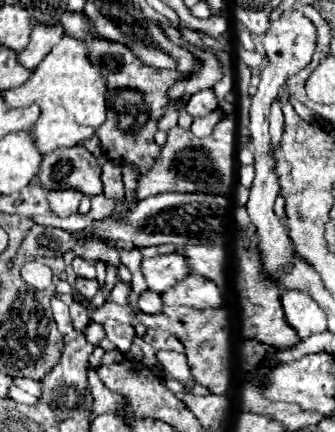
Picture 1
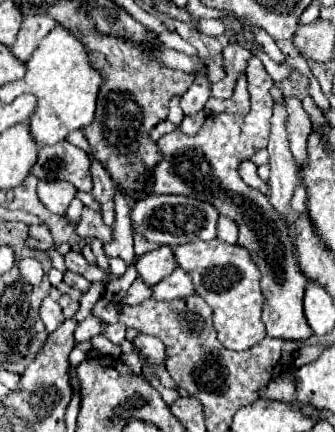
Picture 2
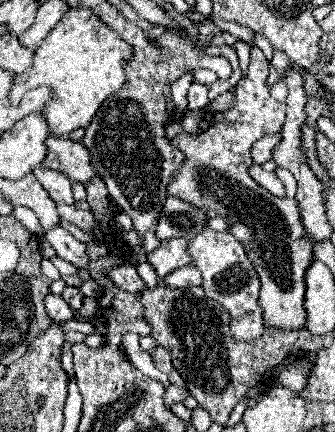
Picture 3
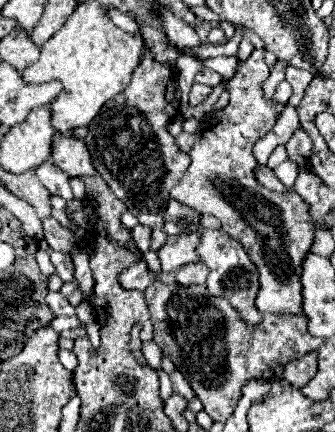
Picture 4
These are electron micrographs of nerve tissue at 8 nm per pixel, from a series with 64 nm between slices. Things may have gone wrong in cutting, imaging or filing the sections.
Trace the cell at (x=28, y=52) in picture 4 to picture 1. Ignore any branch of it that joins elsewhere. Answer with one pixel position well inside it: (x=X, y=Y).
(x=4, y=73)

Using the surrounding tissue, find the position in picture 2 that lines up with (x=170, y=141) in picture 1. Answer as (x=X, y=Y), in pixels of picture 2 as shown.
(x=159, y=140)

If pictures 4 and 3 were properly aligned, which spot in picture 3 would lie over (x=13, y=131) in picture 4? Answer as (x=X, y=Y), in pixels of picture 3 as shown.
(x=13, y=131)

